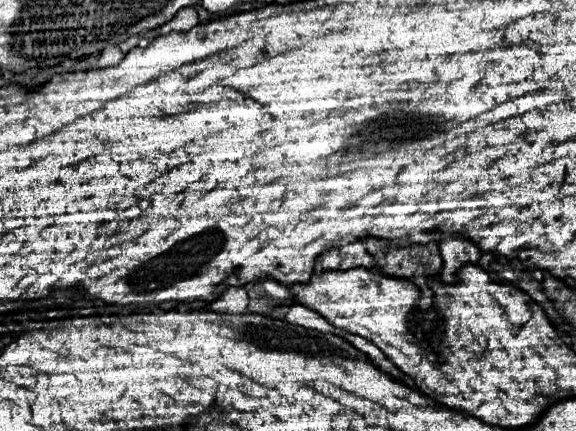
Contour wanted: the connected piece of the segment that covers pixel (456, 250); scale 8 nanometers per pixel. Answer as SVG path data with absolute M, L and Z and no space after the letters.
M445 235L439 247L443 257L443 269L441 269L443 283L453 283L459 267L463 267L465 263L477 263L481 257L479 247L475 247L471 239L463 239L461 235Z

